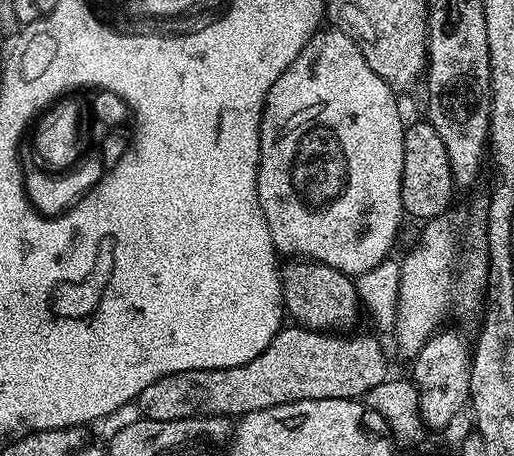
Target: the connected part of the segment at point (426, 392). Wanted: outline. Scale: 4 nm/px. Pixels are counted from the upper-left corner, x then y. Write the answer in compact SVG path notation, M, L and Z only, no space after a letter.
M440 329L423 342L423 348L413 356L415 363L409 372L419 390L419 412L424 428L439 431L455 419L455 414L471 401L471 356L469 343L455 331Z

